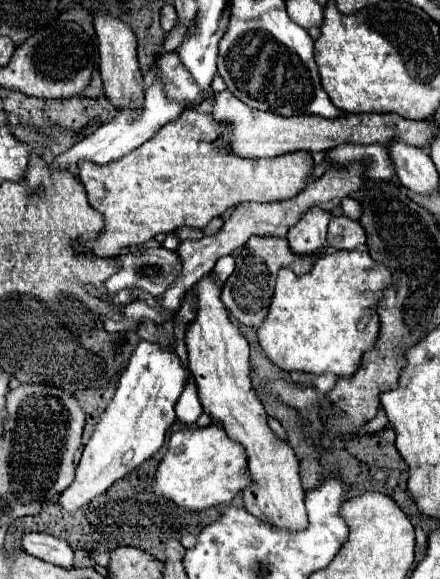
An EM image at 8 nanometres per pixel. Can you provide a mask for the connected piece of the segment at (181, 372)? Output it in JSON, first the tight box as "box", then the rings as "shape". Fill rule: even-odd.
{"box":[59,340,189,512],"shape":[[[149,340],[139,342],[123,376],[119,378],[115,396],[101,414],[91,440],[85,444],[73,484],[59,498],[59,504],[65,510],[75,512],[77,508],[89,504],[115,480],[123,478],[127,472],[141,466],[155,452],[159,452],[165,442],[165,432],[175,422],[175,404],[187,386],[189,376],[189,370],[183,366],[171,346],[163,348]]]}

